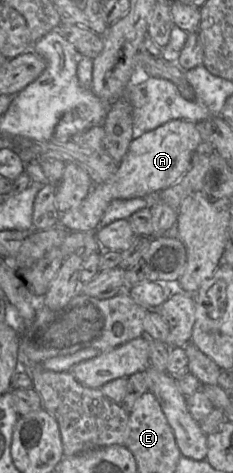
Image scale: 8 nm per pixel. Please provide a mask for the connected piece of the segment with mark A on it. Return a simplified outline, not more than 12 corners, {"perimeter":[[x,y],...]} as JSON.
{"perimeter":[[197,124],[136,134],[115,174],[59,225],[95,231],[113,200],[155,196],[190,169]]}

